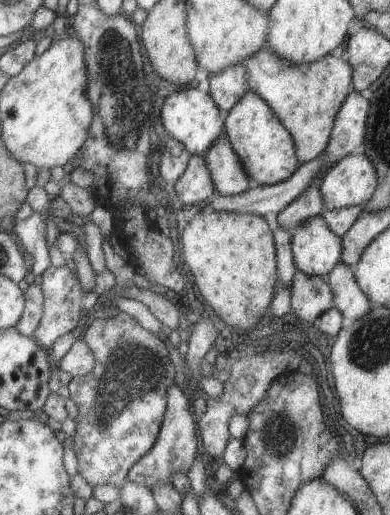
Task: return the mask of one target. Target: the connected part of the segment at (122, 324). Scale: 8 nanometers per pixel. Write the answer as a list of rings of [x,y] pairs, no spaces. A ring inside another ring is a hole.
[[[119,311],[114,318],[93,319],[94,320],[91,320],[92,322],[83,330],[81,338],[92,352],[94,367],[85,376],[72,377],[70,382],[68,382],[68,386],[66,386],[69,392],[68,398],[72,400],[78,409],[78,416],[74,419],[76,430],[73,436],[74,441],[72,449],[76,454],[78,462],[77,474],[80,474],[92,489],[96,486],[102,486],[102,484],[114,484],[114,486],[118,486],[120,489],[127,481],[126,474],[128,473],[128,470],[130,470],[130,466],[135,464],[140,458],[142,458],[142,456],[144,456],[144,454],[146,454],[146,452],[148,452],[148,450],[150,450],[150,448],[152,448],[152,444],[154,444],[158,437],[158,432],[160,431],[166,410],[166,392],[171,385],[175,384],[174,376],[176,376],[176,368],[174,368],[172,362],[170,362],[170,356],[168,356],[168,350],[165,348],[165,343],[162,342],[162,340],[159,340],[159,338],[150,332],[150,330],[145,330],[142,324],[138,324],[130,314]]]

